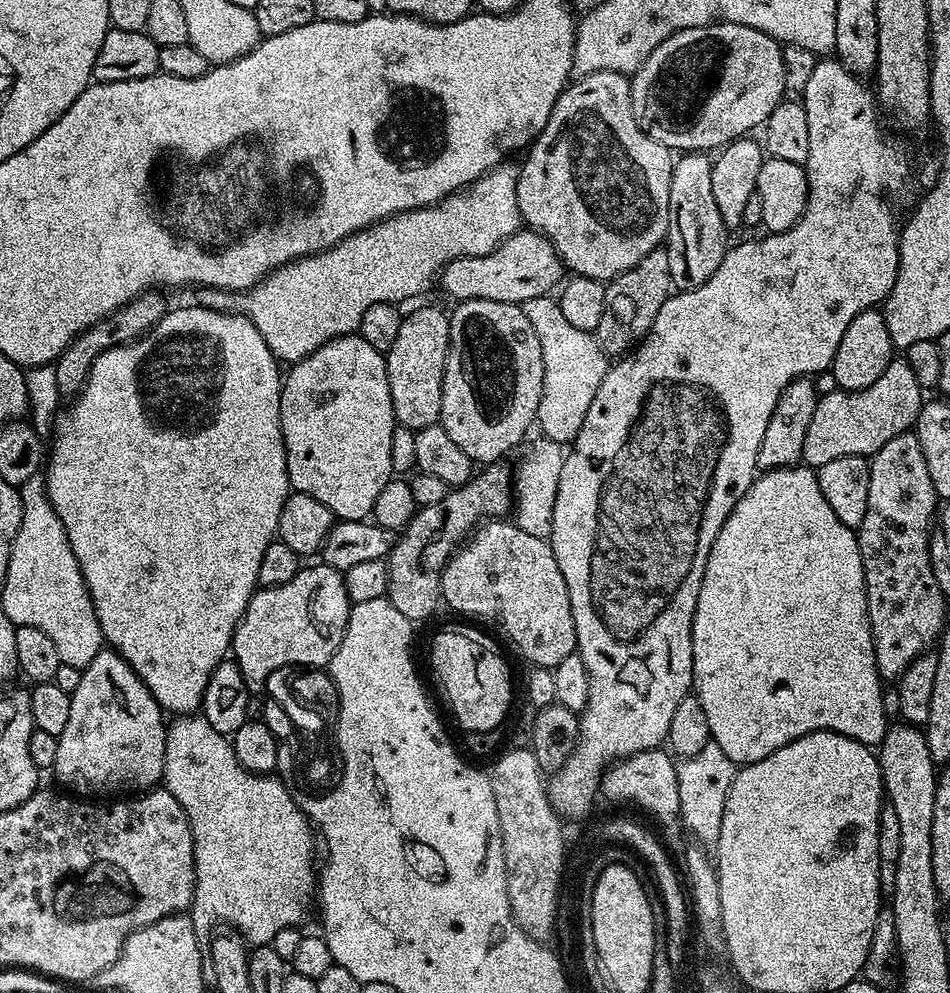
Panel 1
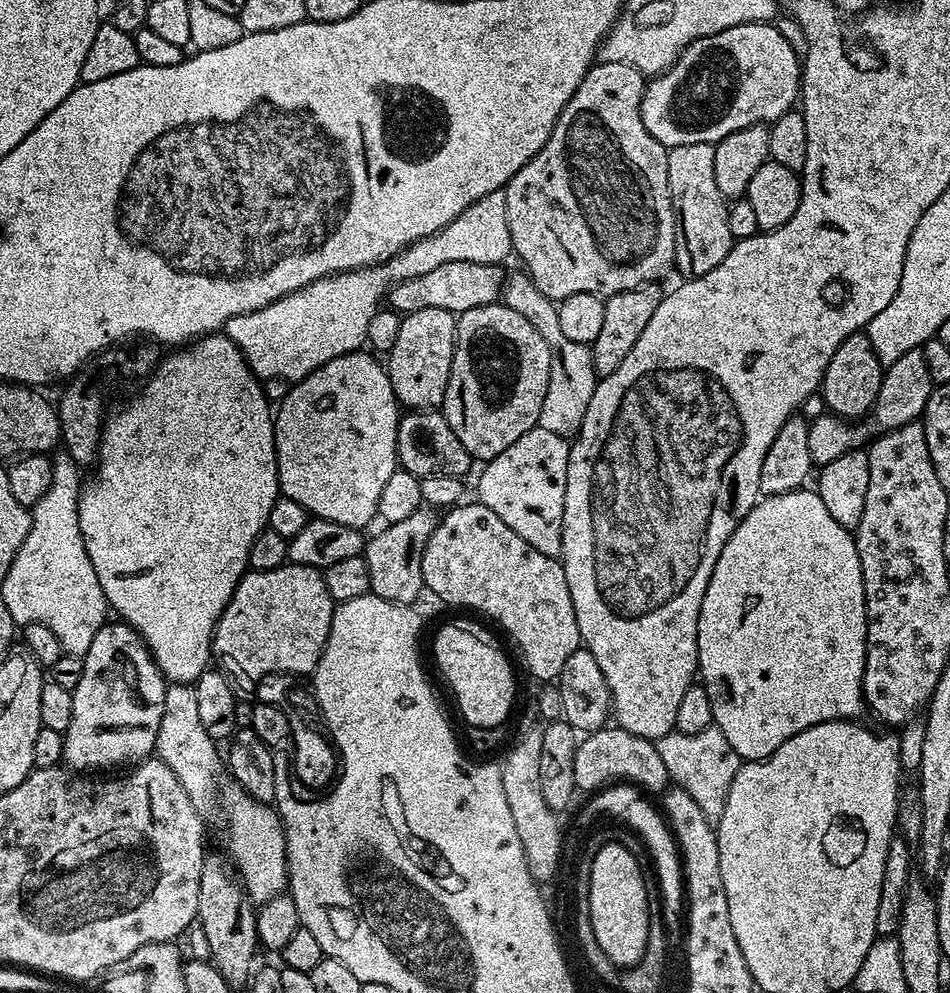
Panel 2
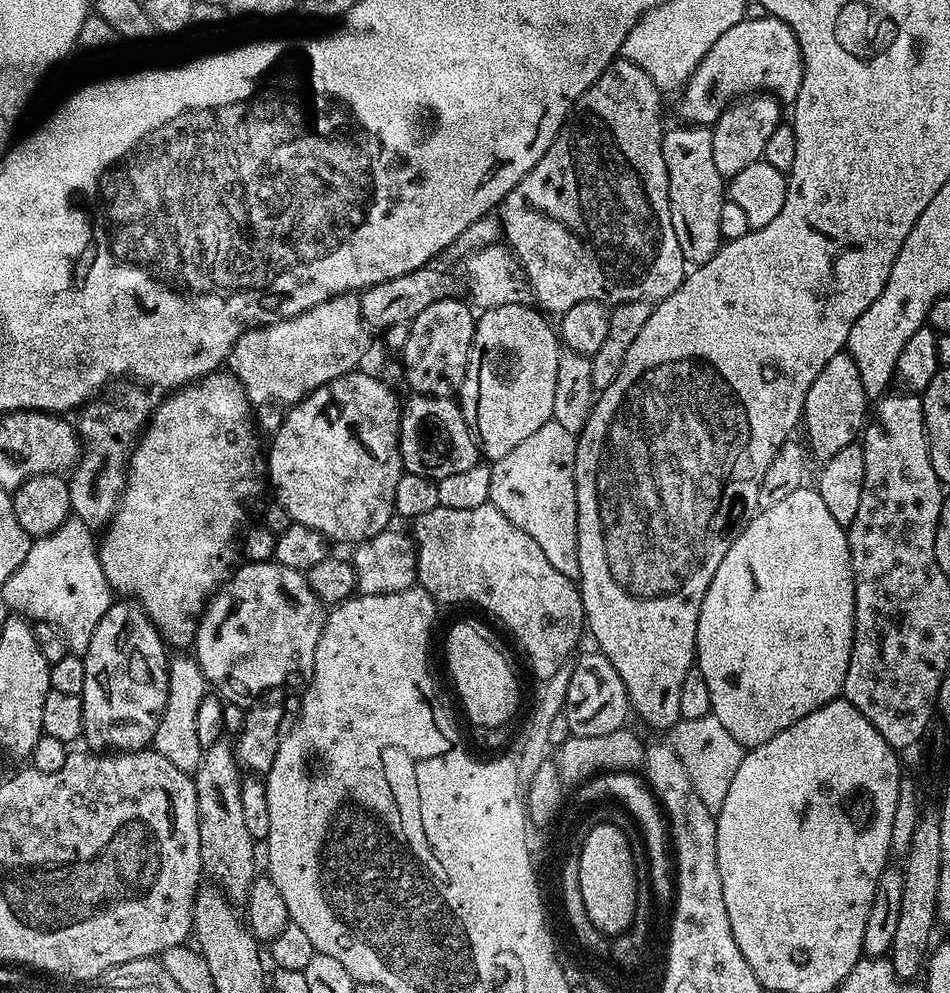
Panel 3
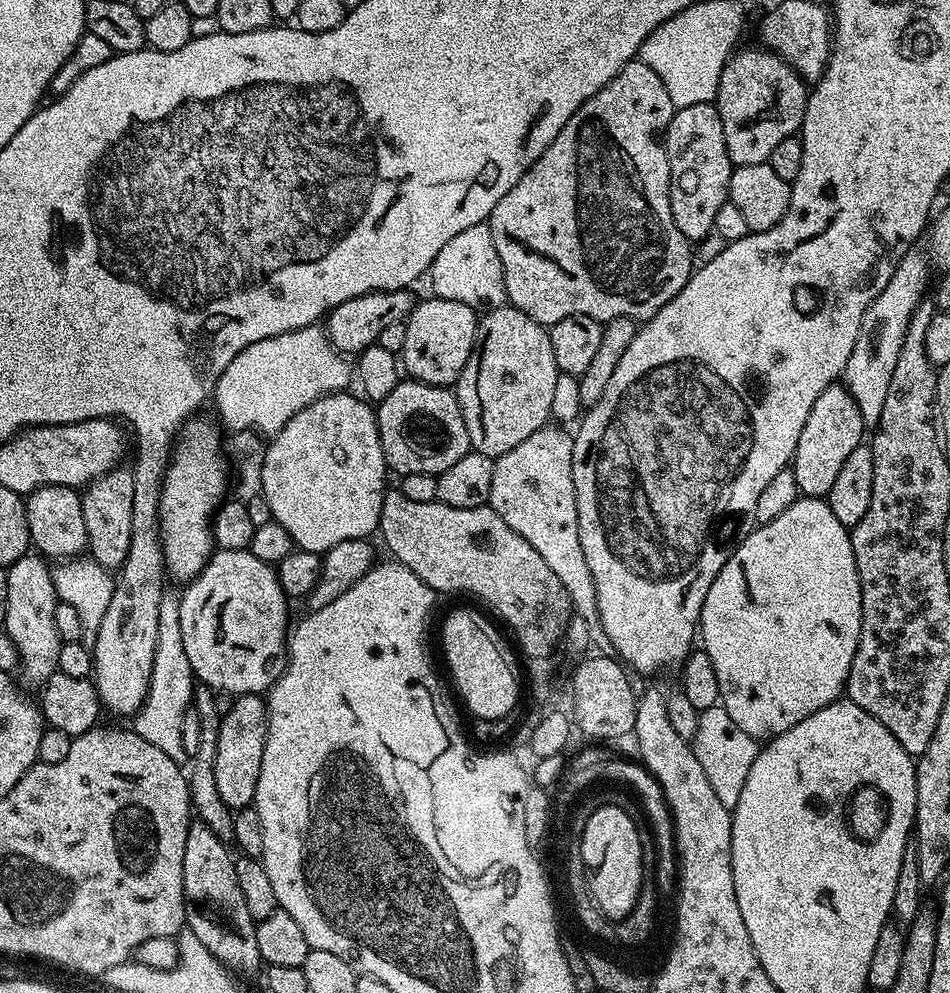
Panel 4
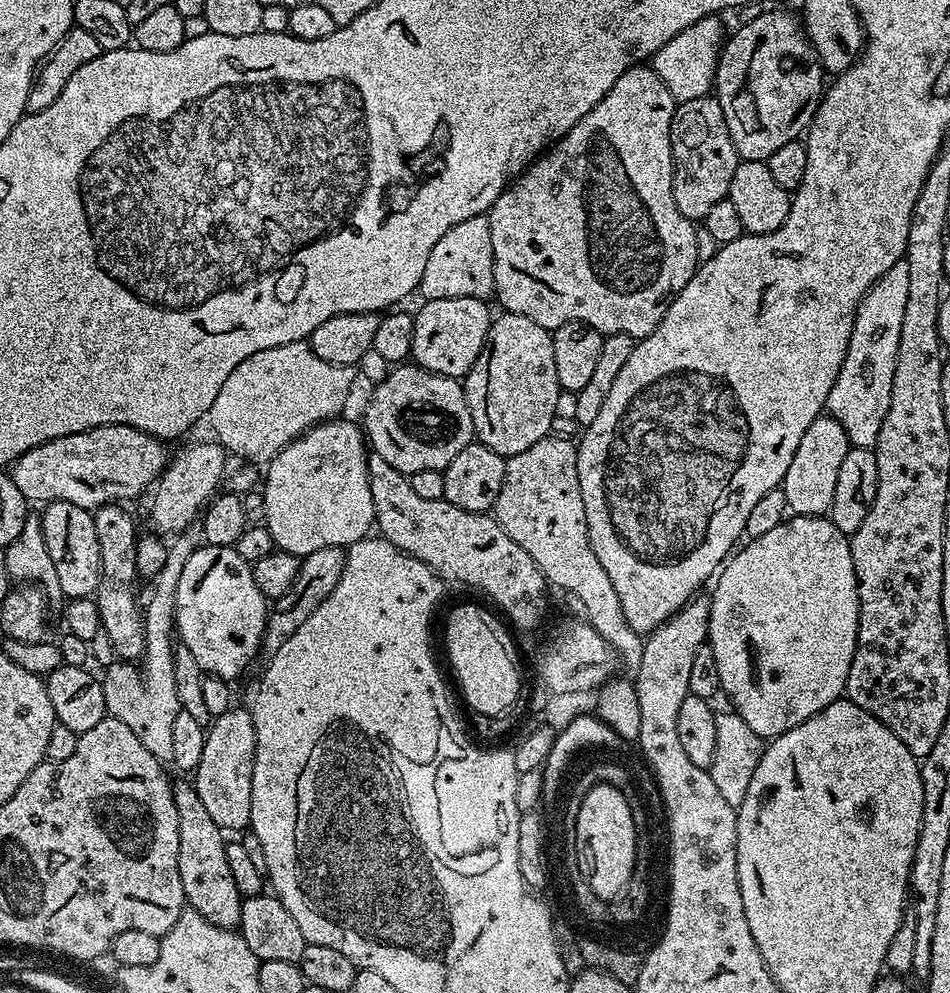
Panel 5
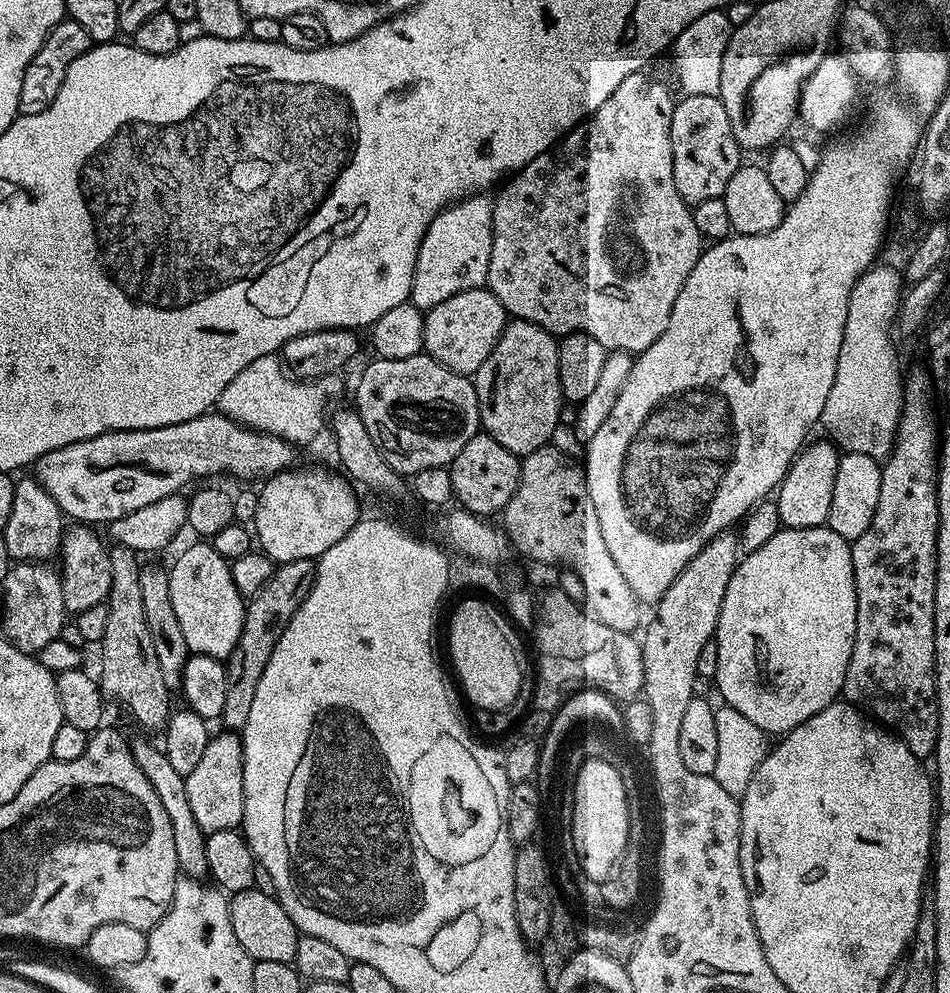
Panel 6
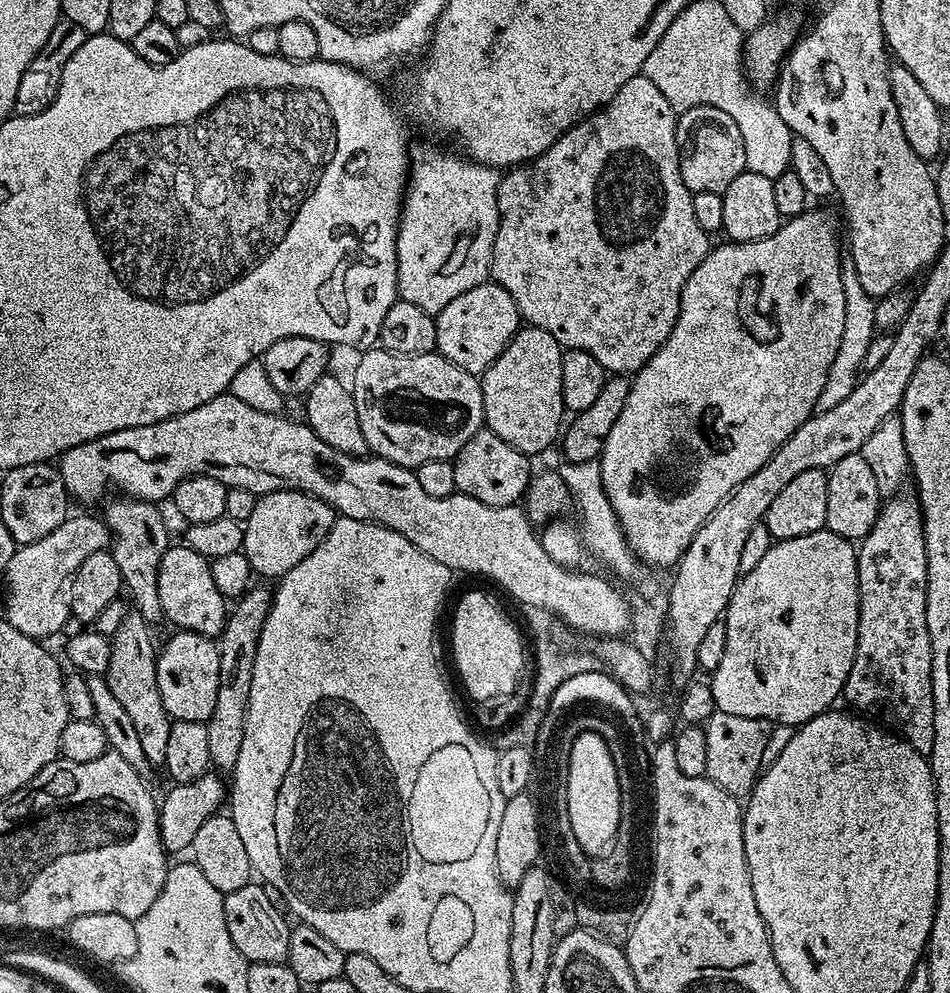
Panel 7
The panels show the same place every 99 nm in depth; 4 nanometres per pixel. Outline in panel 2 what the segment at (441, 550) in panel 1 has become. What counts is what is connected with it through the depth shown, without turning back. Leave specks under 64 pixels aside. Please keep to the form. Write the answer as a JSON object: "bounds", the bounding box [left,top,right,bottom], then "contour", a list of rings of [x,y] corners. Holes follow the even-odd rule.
{"bounds":[363,506,438,605],"contour":[[[422,506],[410,514],[410,518],[402,518],[402,522],[381,527],[376,537],[365,543],[363,550],[364,561],[370,574],[371,595],[389,600],[395,604],[415,605],[420,592],[425,591],[422,578],[422,554],[430,534],[434,534],[438,516],[433,509]]]}

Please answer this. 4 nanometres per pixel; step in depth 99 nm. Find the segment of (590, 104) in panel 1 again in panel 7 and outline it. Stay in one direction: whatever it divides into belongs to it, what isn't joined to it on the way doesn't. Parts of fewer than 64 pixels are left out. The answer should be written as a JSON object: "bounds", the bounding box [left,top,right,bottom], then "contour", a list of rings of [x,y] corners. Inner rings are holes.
{"bounds":[490,74,710,374],"contour":[[[643,74],[630,78],[630,82],[626,82],[626,86],[622,86],[622,90],[618,90],[618,94],[614,94],[614,98],[605,104],[603,108],[599,108],[597,112],[592,113],[584,120],[580,120],[566,134],[562,134],[556,139],[547,150],[540,156],[535,156],[533,160],[529,160],[527,164],[519,165],[511,170],[503,173],[502,179],[496,185],[496,197],[498,198],[498,214],[500,221],[498,222],[498,234],[494,238],[494,250],[492,251],[492,266],[490,276],[495,283],[502,286],[502,290],[506,290],[506,294],[510,294],[510,298],[514,298],[514,306],[518,306],[520,315],[525,325],[541,328],[546,330],[546,334],[554,334],[554,338],[565,349],[581,348],[590,354],[594,354],[594,358],[598,358],[598,362],[604,367],[605,373],[608,374],[635,374],[640,368],[648,363],[649,358],[655,354],[658,349],[666,342],[666,338],[670,338],[670,334],[676,325],[676,319],[680,313],[680,295],[682,294],[682,286],[686,282],[686,278],[690,278],[690,274],[694,274],[694,270],[708,257],[710,251],[709,233],[702,230],[702,226],[698,226],[698,221],[694,218],[694,202],[692,201],[692,191],[686,186],[686,182],[682,182],[682,174],[680,173],[680,159],[678,158],[678,142],[676,141],[676,118],[677,109],[672,107],[670,102],[666,102],[666,94],[662,94],[662,90],[658,90],[658,86],[654,86],[654,82],[650,78],[646,78]]]}

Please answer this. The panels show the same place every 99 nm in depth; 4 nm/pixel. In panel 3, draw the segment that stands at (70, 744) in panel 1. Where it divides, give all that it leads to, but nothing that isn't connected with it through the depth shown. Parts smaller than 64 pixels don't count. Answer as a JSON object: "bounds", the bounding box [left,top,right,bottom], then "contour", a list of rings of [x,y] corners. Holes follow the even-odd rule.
{"bounds":[79,598,170,750],"contour":[[[132,598],[113,599],[110,610],[102,614],[102,622],[94,626],[94,638],[90,638],[90,646],[82,653],[85,664],[85,682],[79,692],[84,723],[82,736],[85,741],[88,739],[89,749],[131,750],[151,745],[168,693],[170,652],[167,650],[164,637],[142,605]]]}

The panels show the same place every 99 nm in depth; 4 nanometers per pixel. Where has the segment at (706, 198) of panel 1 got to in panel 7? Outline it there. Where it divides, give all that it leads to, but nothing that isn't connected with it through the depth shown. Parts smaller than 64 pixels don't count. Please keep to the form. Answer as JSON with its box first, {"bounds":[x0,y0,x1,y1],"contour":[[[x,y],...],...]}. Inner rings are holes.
{"bounds":[676,106,747,194],"contour":[[[694,106],[685,108],[676,118],[676,141],[678,142],[678,158],[682,182],[693,192],[718,192],[723,194],[726,186],[738,178],[747,169],[746,146],[742,142],[742,130],[738,130],[738,122],[726,114],[726,110],[718,110],[714,106]]]}

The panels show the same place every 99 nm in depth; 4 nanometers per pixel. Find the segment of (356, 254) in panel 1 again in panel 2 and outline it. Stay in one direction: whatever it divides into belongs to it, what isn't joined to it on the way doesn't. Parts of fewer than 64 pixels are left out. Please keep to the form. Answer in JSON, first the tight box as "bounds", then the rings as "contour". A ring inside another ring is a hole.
{"bounds":[222,191,511,382],"contour":[[[503,191],[491,192],[462,210],[454,222],[433,236],[402,249],[383,264],[324,276],[267,304],[262,310],[230,318],[224,323],[222,332],[240,347],[241,354],[252,367],[252,373],[261,381],[281,375],[295,382],[342,354],[361,351],[368,339],[370,318],[381,307],[393,284],[406,278],[418,278],[418,274],[427,274],[429,270],[442,266],[442,262],[503,265],[511,252],[506,198]]]}

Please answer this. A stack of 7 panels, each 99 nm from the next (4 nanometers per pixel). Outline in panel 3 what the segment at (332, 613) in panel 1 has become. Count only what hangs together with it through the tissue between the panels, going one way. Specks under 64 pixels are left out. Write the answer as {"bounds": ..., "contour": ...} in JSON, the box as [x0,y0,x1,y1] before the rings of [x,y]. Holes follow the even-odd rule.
{"bounds":[194,560,322,693],"contour":[[[248,560],[244,562],[241,568],[236,568],[230,575],[211,593],[210,599],[203,605],[202,611],[199,613],[198,619],[194,624],[194,655],[198,666],[202,670],[205,681],[209,685],[212,684],[217,693],[224,692],[240,692],[245,688],[248,692],[258,692],[262,688],[274,688],[282,683],[292,671],[300,664],[300,655],[305,655],[306,649],[313,643],[314,637],[318,632],[318,621],[322,616],[322,605],[319,598],[314,594],[314,590],[310,590],[305,573],[298,568],[290,566],[282,566],[275,560]]]}

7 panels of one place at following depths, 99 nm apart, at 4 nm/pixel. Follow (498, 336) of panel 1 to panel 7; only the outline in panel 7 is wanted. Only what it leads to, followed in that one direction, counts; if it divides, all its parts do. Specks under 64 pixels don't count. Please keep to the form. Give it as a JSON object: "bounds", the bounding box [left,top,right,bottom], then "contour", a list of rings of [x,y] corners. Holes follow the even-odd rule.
{"bounds":[479,326,566,454],"contour":[[[524,326],[512,337],[512,341],[494,358],[494,362],[479,377],[484,403],[484,423],[502,442],[514,446],[514,450],[525,454],[544,452],[552,443],[557,443],[566,420],[566,409],[562,398],[562,346],[554,338],[554,334],[546,334],[546,330]]]}

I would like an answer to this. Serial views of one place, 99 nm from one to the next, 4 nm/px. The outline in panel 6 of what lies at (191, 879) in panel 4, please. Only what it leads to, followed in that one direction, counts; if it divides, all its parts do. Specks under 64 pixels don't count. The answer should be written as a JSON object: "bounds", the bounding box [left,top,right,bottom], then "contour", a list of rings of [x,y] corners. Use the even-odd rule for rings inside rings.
{"bounds":[128,740,209,878],"contour":[[[128,740],[128,751],[131,752],[134,762],[138,762],[138,770],[146,774],[150,786],[154,786],[154,794],[166,806],[166,814],[170,818],[170,826],[174,830],[174,850],[179,871],[188,878],[204,878],[209,875],[208,859],[204,841],[206,833],[194,822],[194,814],[190,811],[190,804],[186,802],[186,786],[182,774],[170,766],[170,758],[166,758],[163,747],[147,744],[144,740]]]}

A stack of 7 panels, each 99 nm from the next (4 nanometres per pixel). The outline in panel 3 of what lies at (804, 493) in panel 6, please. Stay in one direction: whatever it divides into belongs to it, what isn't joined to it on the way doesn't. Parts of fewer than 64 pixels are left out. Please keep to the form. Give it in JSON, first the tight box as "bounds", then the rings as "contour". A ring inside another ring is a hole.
{"bounds":[802,351,870,462],"contour":[[[847,351],[839,352],[826,364],[822,374],[818,374],[814,386],[810,386],[806,394],[802,424],[808,427],[806,444],[811,455],[825,462],[834,458],[846,446],[857,443],[858,437],[865,431],[864,419],[870,416],[868,403],[870,397],[864,389],[863,376],[854,358]]]}

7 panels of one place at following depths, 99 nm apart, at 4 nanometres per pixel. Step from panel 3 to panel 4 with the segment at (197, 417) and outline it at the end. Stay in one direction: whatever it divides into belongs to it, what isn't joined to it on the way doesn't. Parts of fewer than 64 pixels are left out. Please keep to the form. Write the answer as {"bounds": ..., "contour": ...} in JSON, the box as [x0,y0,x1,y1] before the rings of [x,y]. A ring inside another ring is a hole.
{"bounds":[160,419,230,582],"contour":[[[189,419],[183,425],[160,489],[160,545],[164,551],[164,567],[171,579],[173,576],[181,582],[193,580],[214,551],[214,517],[225,499],[230,469],[222,451],[222,436],[216,433],[217,425],[198,419]]]}

